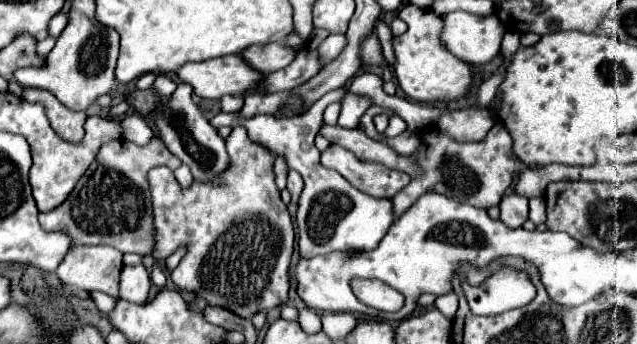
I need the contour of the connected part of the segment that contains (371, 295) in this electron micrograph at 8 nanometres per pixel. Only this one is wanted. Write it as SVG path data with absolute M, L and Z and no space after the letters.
M353 279L351 288L364 304L383 311L397 311L404 304L404 296L383 282Z

